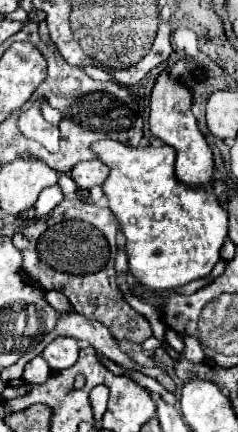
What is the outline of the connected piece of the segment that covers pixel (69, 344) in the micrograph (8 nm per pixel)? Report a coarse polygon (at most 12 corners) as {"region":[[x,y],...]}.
{"region":[[56,338],[42,358],[54,372],[78,360],[74,338]]}

